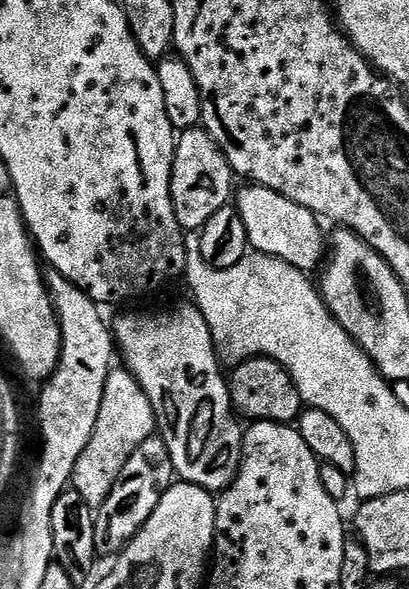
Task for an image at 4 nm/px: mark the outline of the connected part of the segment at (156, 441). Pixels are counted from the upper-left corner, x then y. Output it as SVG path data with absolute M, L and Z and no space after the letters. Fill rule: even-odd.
M155 433L130 455L122 473L118 474L117 483L112 492L98 509L94 529L97 556L119 556L129 541L138 533L138 529L146 525L158 501L162 501L164 494L170 490L173 483L177 482L177 479L174 461L170 461L170 453L166 449L166 441Z

